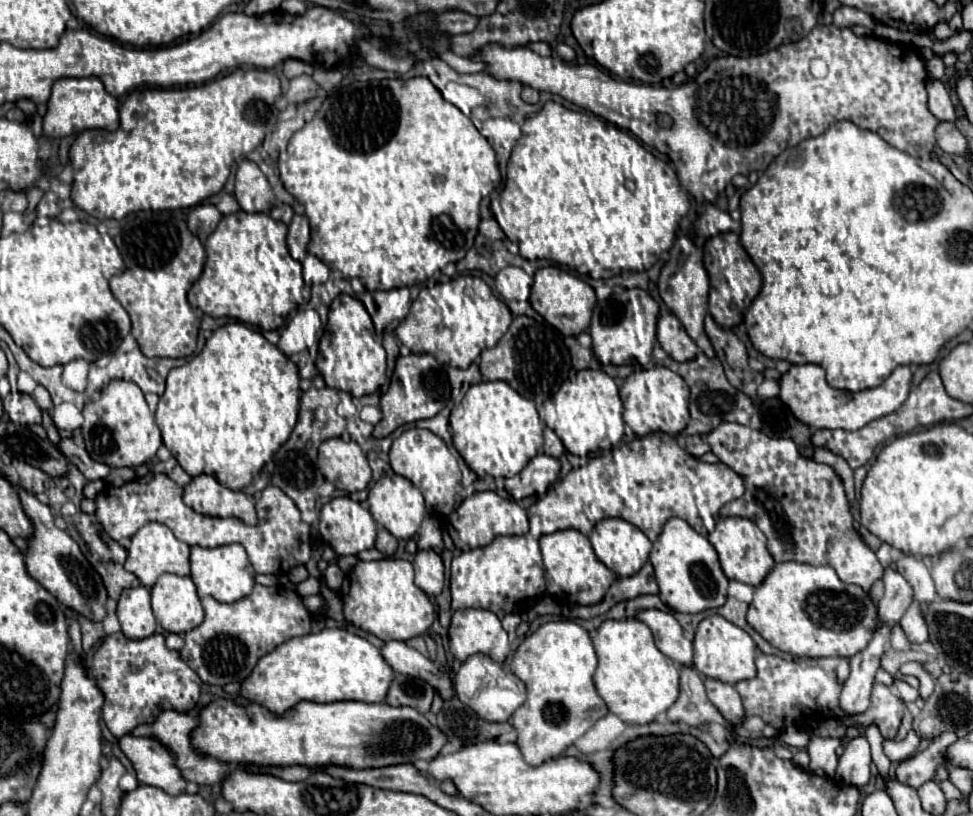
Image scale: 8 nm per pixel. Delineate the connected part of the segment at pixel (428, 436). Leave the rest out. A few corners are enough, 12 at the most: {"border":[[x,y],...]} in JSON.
{"border":[[406,429],[390,467],[432,513],[454,511],[460,469],[428,429]]}

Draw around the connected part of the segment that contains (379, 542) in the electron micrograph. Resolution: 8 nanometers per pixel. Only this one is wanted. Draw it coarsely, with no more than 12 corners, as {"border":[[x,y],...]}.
{"border":[[378,531],[376,549],[394,555],[398,541],[386,531]]}

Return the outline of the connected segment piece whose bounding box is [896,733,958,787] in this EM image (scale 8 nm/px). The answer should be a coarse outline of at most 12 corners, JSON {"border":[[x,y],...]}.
{"border":[[940,735],[900,763],[900,783],[920,787],[936,777],[956,735]]}

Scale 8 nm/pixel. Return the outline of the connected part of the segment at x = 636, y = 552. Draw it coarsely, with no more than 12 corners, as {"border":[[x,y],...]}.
{"border":[[604,519],[590,535],[596,557],[630,577],[652,543],[624,519]]}

